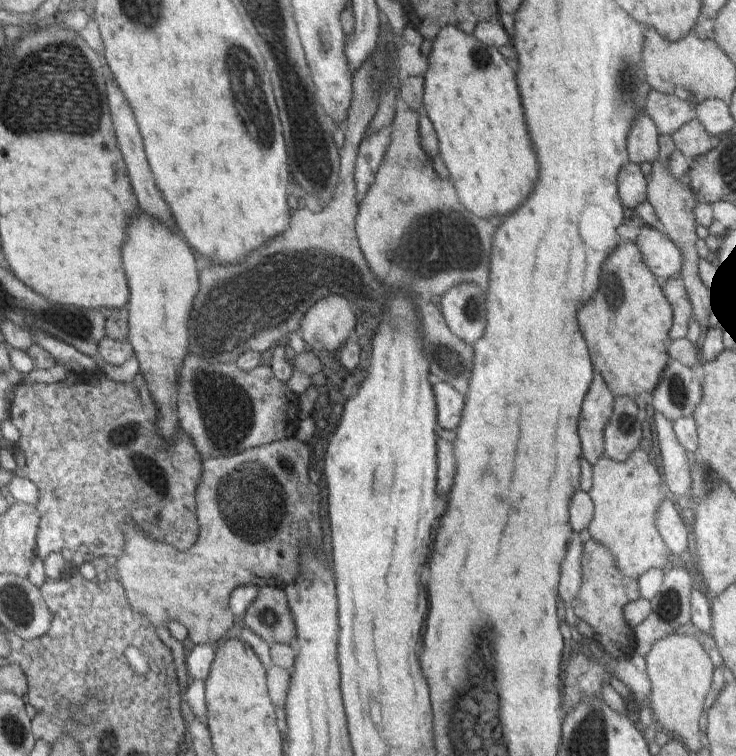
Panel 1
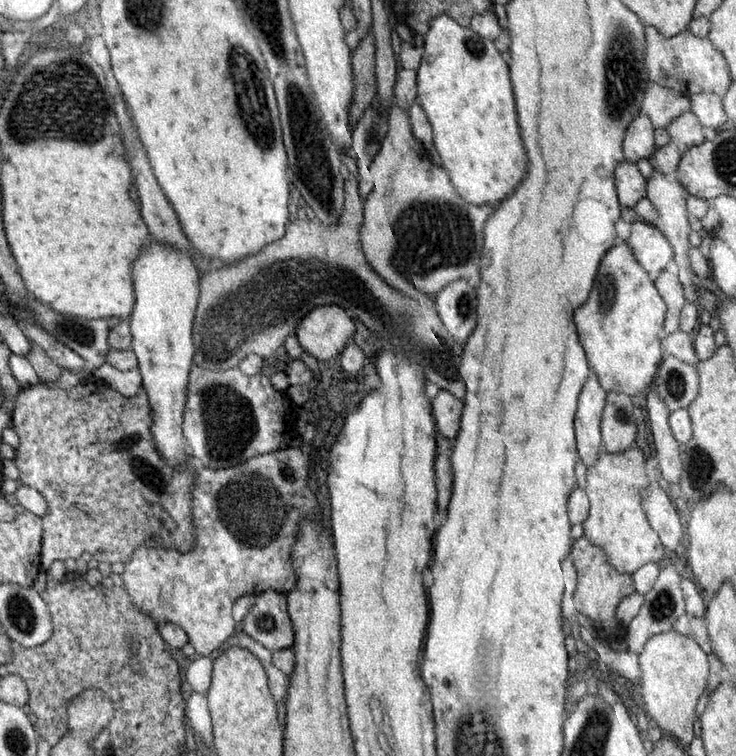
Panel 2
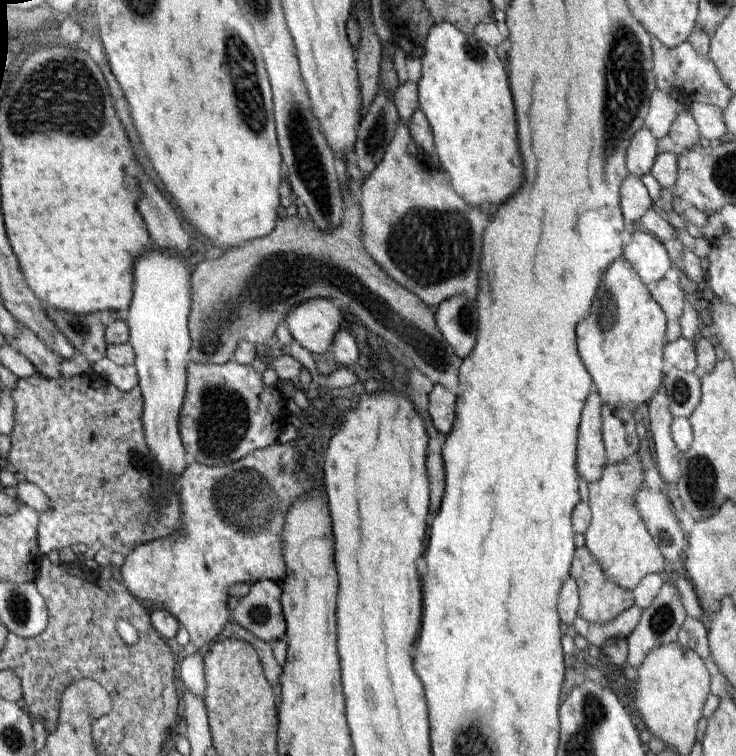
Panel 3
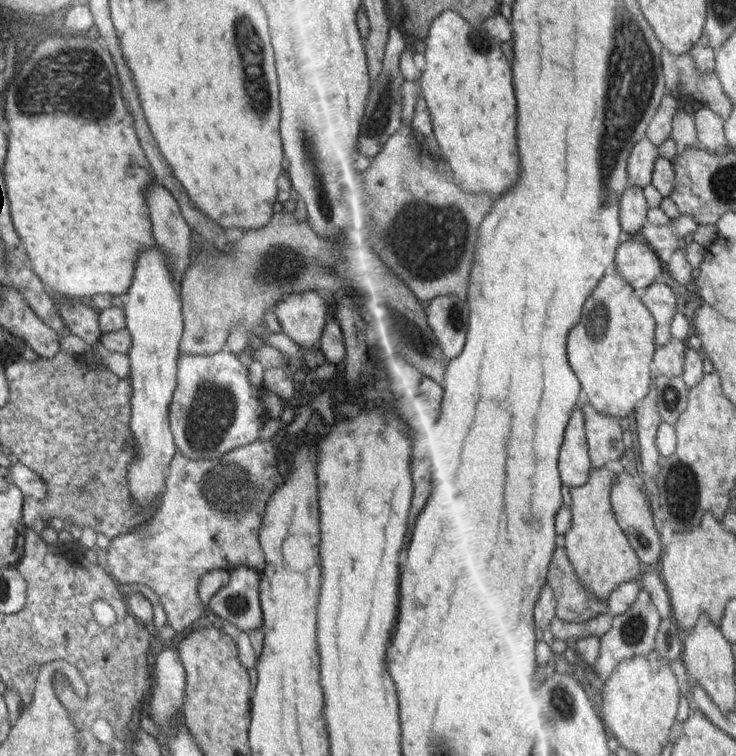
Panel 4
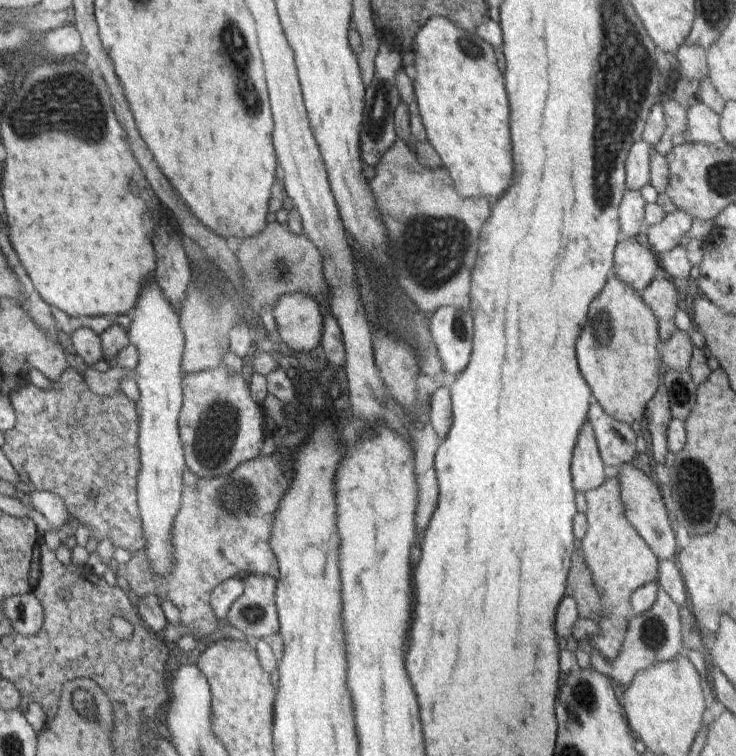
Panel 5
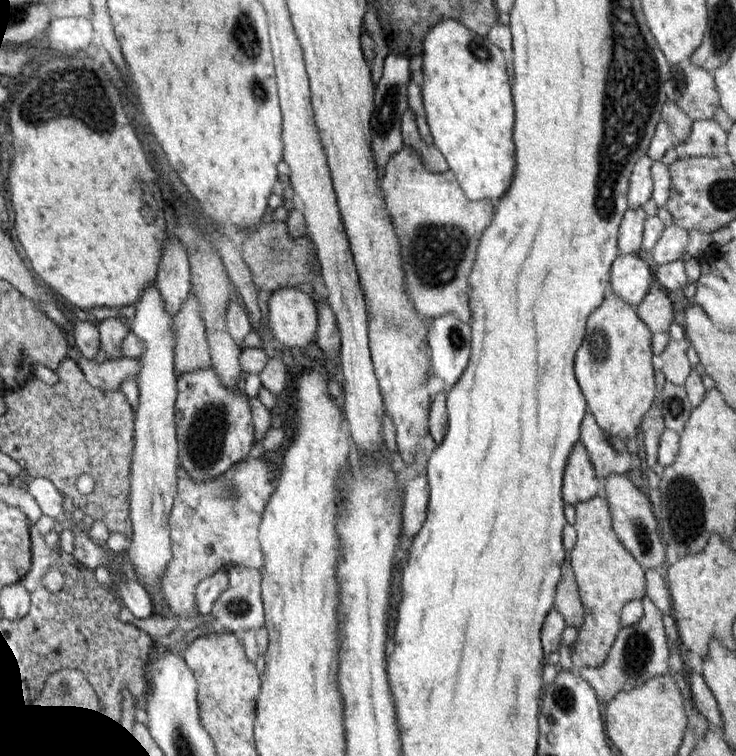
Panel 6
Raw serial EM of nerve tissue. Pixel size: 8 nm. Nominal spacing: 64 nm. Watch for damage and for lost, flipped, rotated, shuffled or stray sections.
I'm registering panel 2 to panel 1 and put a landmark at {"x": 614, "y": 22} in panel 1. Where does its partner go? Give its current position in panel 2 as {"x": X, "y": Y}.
{"x": 610, "y": 14}

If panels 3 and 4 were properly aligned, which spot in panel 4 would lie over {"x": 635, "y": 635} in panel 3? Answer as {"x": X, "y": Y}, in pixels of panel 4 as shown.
{"x": 611, "y": 637}

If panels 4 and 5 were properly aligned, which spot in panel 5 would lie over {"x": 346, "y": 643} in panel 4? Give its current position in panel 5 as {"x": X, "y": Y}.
{"x": 367, "y": 646}

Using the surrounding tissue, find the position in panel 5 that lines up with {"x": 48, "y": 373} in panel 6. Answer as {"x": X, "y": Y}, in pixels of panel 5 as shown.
{"x": 50, "y": 386}

